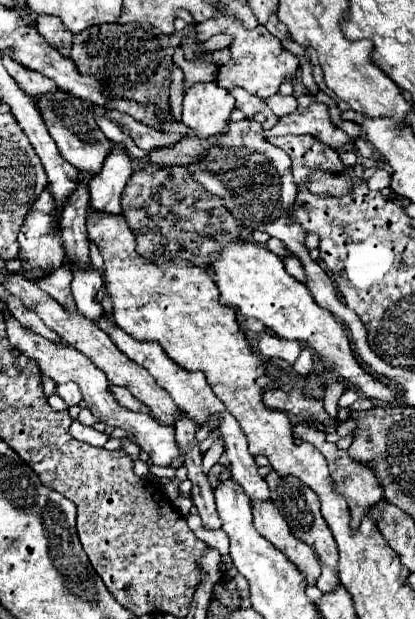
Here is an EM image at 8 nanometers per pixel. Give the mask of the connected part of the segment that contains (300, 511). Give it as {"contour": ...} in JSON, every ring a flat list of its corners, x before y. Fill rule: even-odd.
{"contour":[[272,470,266,478,266,484,270,488,270,500,274,502,274,506,278,508,278,512,286,518,288,526,292,528,294,536,300,538,302,542,306,542,308,546,312,546,316,550,316,556,320,560,322,566,322,574,318,578,318,588,322,592,330,592,338,586,338,576,336,576,336,564,338,564,338,548,336,542,332,538,332,532,326,524,326,520,320,514,320,502,318,502,318,494,308,488,302,480,298,480,296,476,280,476,276,470]]}

